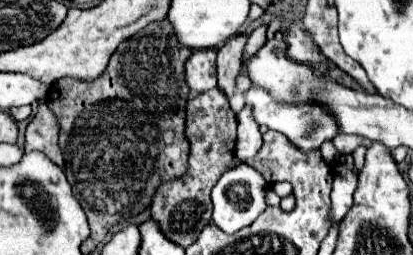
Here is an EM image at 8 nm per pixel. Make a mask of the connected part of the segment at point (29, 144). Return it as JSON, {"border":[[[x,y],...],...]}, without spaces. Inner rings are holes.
{"border":[[[45,101],[39,105],[37,115],[31,119],[25,131],[25,151],[41,151],[49,159],[53,159],[61,169],[65,167],[61,149],[57,145],[57,127],[55,119],[51,119],[51,111],[47,111]]]}

